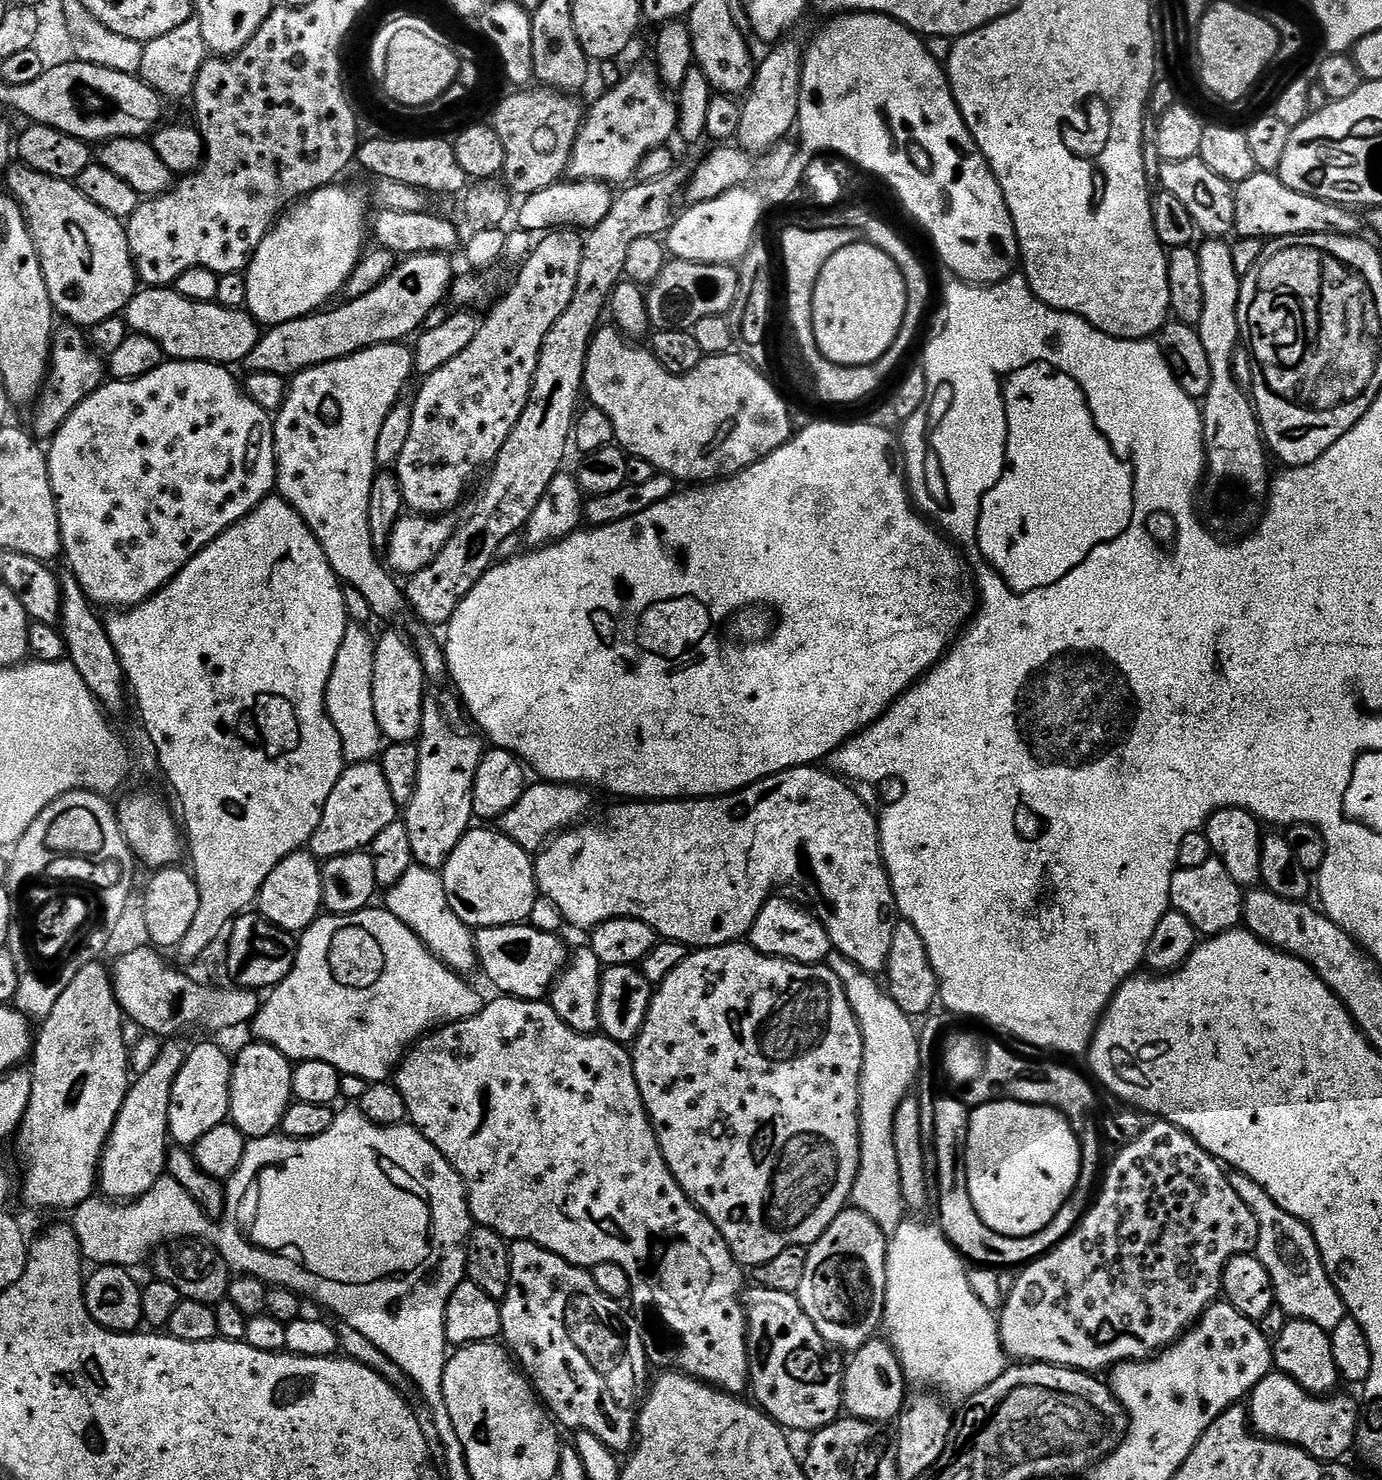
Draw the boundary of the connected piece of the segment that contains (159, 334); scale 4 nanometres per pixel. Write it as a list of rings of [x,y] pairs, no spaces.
[[[171,287],[137,291],[122,313],[129,329],[137,336],[154,338],[165,357],[172,360],[202,360],[206,364],[239,365],[260,341],[262,328],[247,311],[225,308],[219,302],[203,304],[182,298]]]

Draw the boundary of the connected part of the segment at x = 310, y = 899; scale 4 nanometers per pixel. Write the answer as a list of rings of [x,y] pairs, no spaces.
[[[301,850],[290,854],[260,885],[258,911],[274,926],[293,934],[303,933],[310,927],[322,912],[322,871],[321,861],[312,855],[311,851]]]

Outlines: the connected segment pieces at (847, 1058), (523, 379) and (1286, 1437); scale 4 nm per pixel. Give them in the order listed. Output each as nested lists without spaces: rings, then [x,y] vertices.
[[[733,942],[724,944],[721,948],[702,948],[693,951],[680,963],[678,970],[674,970],[674,974],[667,976],[653,991],[652,1004],[648,1007],[640,1037],[634,1042],[631,1053],[636,1085],[640,1091],[644,1108],[648,1112],[648,1119],[652,1121],[652,1129],[656,1131],[656,1141],[660,1147],[660,1153],[664,1155],[666,1166],[672,1171],[672,1177],[676,1179],[680,1189],[687,1194],[688,1199],[722,1234],[722,1238],[727,1242],[728,1249],[732,1252],[737,1264],[745,1269],[755,1270],[758,1265],[770,1262],[770,1258],[782,1254],[782,1250],[786,1250],[790,1246],[798,1246],[799,1244],[811,1246],[818,1238],[822,1238],[822,1234],[828,1229],[830,1222],[834,1222],[834,1218],[838,1218],[838,1214],[845,1211],[860,1166],[860,1071],[864,1061],[864,1048],[859,1022],[856,1021],[856,1016],[852,1013],[851,1004],[847,1001],[847,992],[843,988],[838,974],[832,972],[828,967],[818,964],[796,964],[793,960],[779,960],[773,956],[763,956],[761,952],[757,952],[755,948],[744,942]]]
[[[576,230],[547,231],[542,242],[519,265],[520,273],[512,289],[493,306],[488,317],[483,317],[470,346],[440,369],[423,377],[424,385],[416,396],[416,402],[411,405],[413,421],[410,436],[394,465],[394,474],[409,513],[433,518],[451,513],[451,508],[459,506],[464,491],[471,486],[480,468],[487,469],[495,461],[496,455],[518,426],[532,393],[544,339],[574,298],[584,241],[585,237]]]
[[[1273,1371],[1250,1394],[1250,1424],[1261,1437],[1281,1444],[1301,1448],[1321,1462],[1336,1462],[1348,1451],[1353,1451],[1354,1441],[1362,1416],[1358,1404],[1348,1396],[1328,1394],[1323,1398],[1313,1396],[1298,1382],[1283,1372]]]

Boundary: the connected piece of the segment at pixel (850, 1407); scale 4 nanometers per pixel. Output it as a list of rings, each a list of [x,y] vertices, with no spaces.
[[[873,1338],[858,1349],[846,1364],[843,1411],[849,1417],[873,1422],[895,1421],[904,1408],[906,1377],[900,1369],[896,1351],[884,1338]]]

